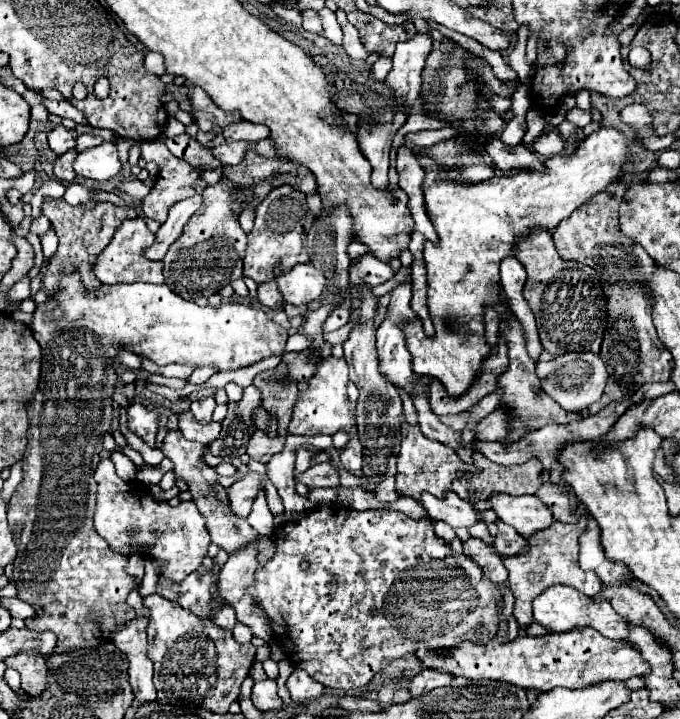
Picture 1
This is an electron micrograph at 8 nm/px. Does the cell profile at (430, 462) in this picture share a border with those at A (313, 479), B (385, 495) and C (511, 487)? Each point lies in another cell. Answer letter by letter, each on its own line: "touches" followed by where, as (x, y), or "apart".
A: apart
B: touches (395, 486)
C: touches (464, 473)

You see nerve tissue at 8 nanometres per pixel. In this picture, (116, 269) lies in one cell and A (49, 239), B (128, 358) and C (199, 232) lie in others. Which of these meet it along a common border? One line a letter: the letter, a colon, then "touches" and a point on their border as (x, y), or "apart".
A: apart
B: apart
C: touches (162, 271)

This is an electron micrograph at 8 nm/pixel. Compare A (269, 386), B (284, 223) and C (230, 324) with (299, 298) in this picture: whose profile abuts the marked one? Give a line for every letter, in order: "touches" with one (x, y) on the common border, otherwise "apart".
A: apart
B: touches (290, 269)
C: apart

